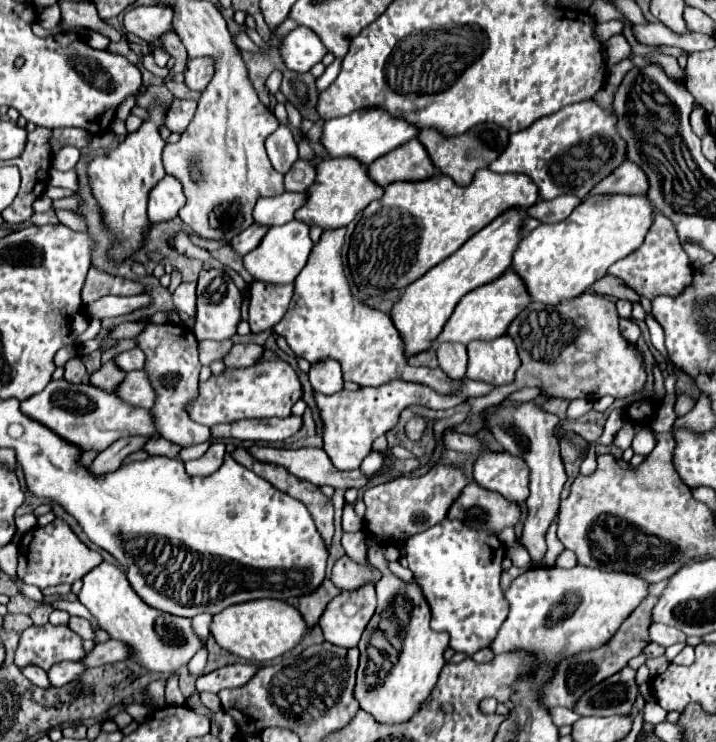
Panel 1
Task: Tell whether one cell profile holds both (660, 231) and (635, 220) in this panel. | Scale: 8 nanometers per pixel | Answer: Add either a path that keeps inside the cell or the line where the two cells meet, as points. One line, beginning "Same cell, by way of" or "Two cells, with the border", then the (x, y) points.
Two cells, with the border (606, 275), (608, 269), (613, 264), (622, 260), (625, 256), (636, 252), (637, 248), (641, 247), (653, 225), (656, 213)

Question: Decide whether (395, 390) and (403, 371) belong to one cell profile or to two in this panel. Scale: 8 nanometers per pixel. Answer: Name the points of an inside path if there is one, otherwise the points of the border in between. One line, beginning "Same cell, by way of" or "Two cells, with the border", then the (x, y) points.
Two cells, with the border (360, 387), (377, 387), (385, 384), (385, 382), (399, 379), (429, 385), (438, 392)

